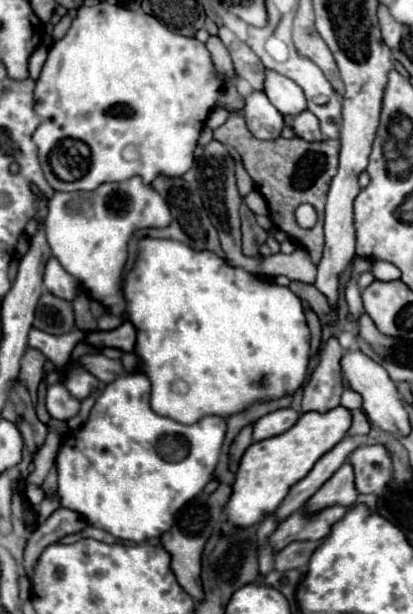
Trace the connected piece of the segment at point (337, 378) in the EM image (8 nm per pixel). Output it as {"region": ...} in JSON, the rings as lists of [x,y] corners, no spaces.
{"region":[[[331,337],[321,355],[315,371],[309,377],[303,393],[303,411],[325,413],[339,405],[343,393],[343,373],[341,373],[343,347],[337,337]]]}

